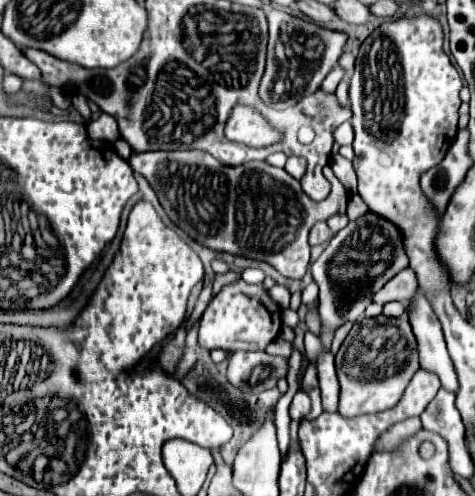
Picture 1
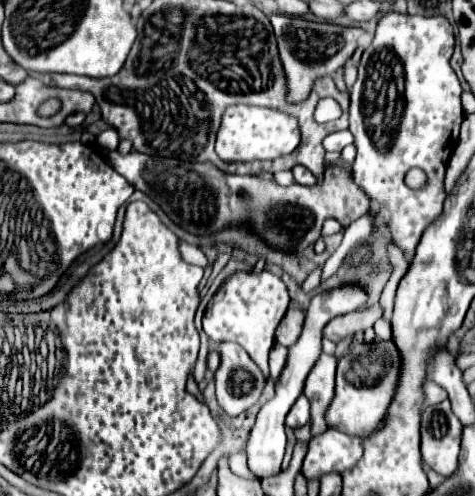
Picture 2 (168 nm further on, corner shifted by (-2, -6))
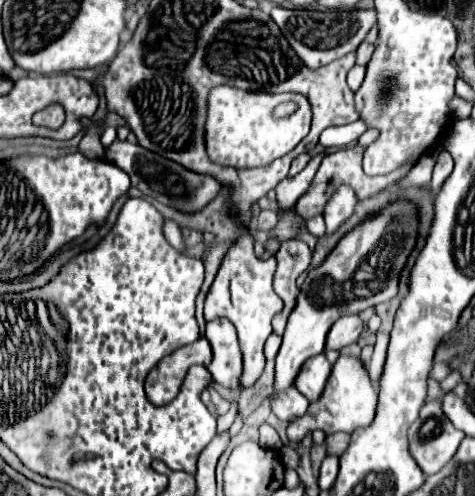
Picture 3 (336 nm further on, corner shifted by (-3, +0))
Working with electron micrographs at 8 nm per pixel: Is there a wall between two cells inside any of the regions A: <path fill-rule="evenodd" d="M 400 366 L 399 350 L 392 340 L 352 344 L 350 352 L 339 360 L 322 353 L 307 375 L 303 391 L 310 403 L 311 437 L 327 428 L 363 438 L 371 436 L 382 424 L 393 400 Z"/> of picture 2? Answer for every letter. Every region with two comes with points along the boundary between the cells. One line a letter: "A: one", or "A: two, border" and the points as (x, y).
A: two, border (338, 360), (335, 368), (332, 401), (324, 412), (324, 421), (328, 427)

